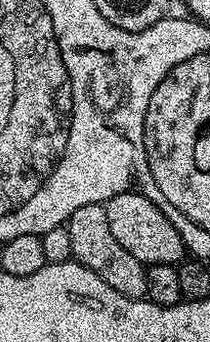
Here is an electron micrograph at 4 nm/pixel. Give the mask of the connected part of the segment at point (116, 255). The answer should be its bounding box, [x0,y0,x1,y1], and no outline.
[66,205,146,299]

